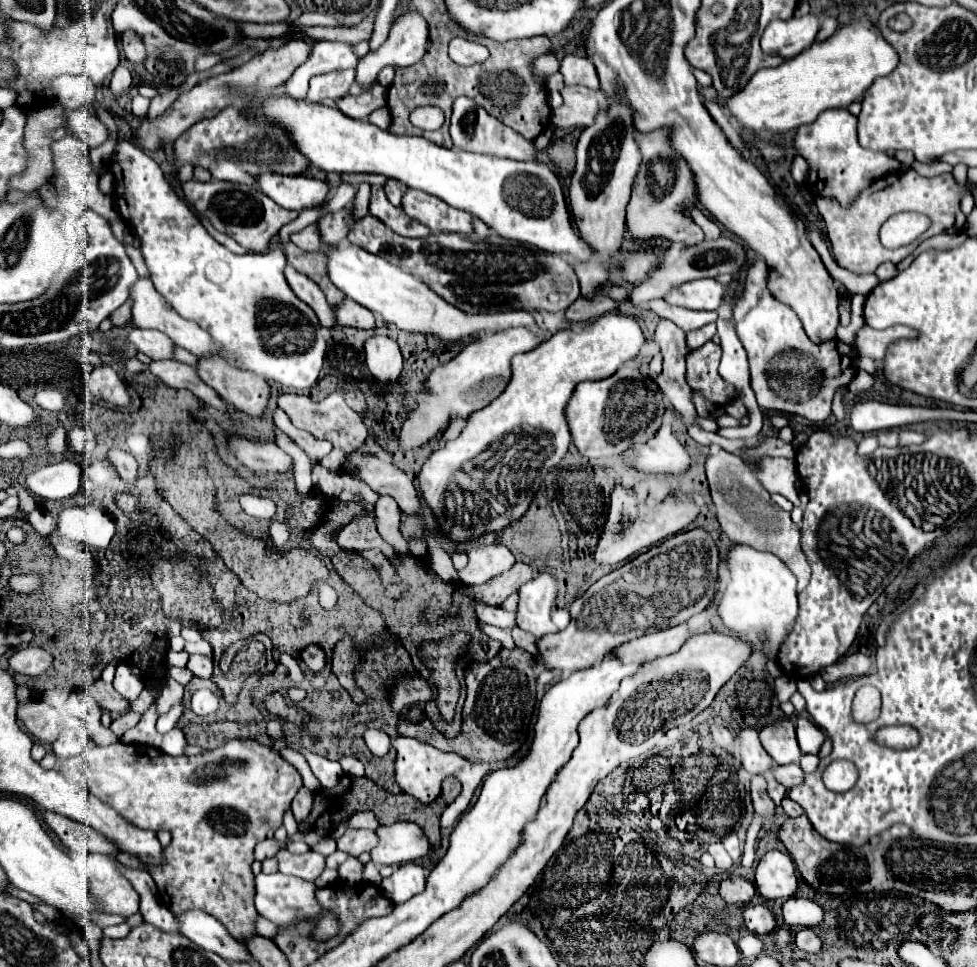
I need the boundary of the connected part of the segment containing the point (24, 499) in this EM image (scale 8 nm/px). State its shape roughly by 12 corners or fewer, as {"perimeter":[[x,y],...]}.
{"perimeter":[[14,483],[18,489],[20,510],[26,515],[31,513],[37,503],[25,489]]}

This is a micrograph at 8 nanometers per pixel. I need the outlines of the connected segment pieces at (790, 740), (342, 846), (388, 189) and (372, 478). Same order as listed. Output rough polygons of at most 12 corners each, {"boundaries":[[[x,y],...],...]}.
{"boundaries":[[[793,721],[759,731],[763,749],[779,765],[799,763]],[[347,829],[337,849],[357,857],[377,843],[375,831]],[[385,183],[387,199],[401,207],[401,197],[409,187]],[[357,451],[353,471],[375,493],[417,513],[413,481],[389,459]]]}

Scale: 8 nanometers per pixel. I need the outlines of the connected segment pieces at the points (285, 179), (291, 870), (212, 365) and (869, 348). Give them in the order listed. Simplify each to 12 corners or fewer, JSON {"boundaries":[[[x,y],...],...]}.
{"boundaries":[[[305,175],[259,177],[283,209],[321,207],[331,185]],[[317,851],[277,853],[279,871],[315,881],[325,869]],[[201,359],[197,373],[225,401],[259,417],[271,387],[225,359]],[[863,325],[851,345],[859,357],[883,359],[887,345],[915,337],[909,327]]]}

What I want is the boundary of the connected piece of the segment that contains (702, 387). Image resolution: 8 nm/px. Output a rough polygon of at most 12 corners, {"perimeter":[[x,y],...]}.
{"perimeter":[[721,345],[689,351],[689,387],[721,407],[737,389],[717,371]]}

